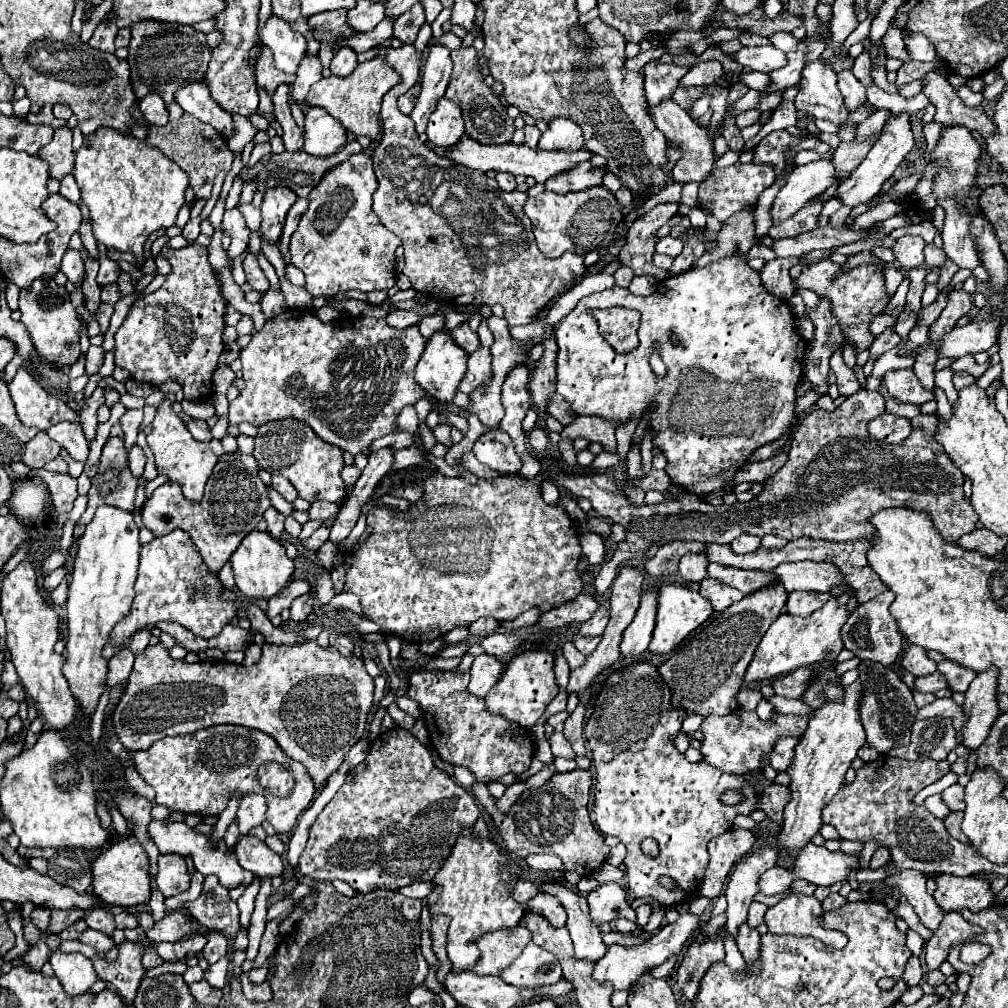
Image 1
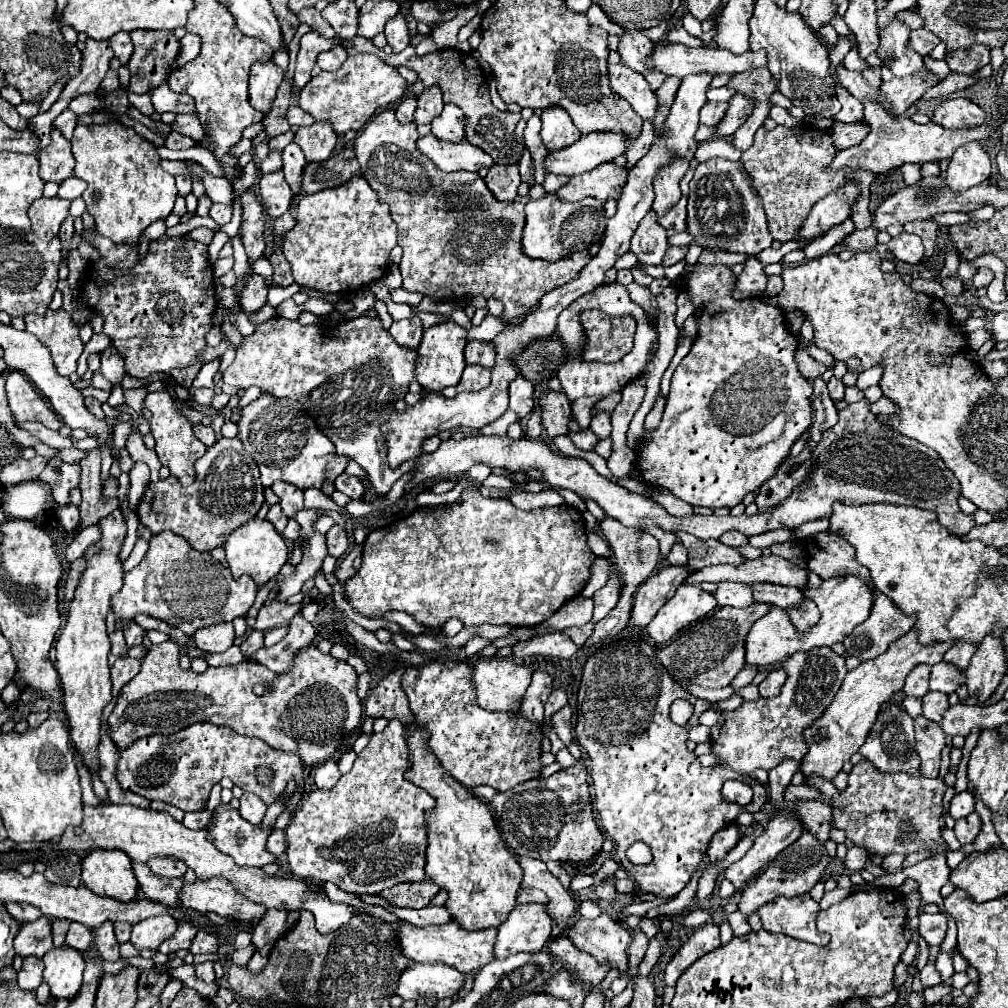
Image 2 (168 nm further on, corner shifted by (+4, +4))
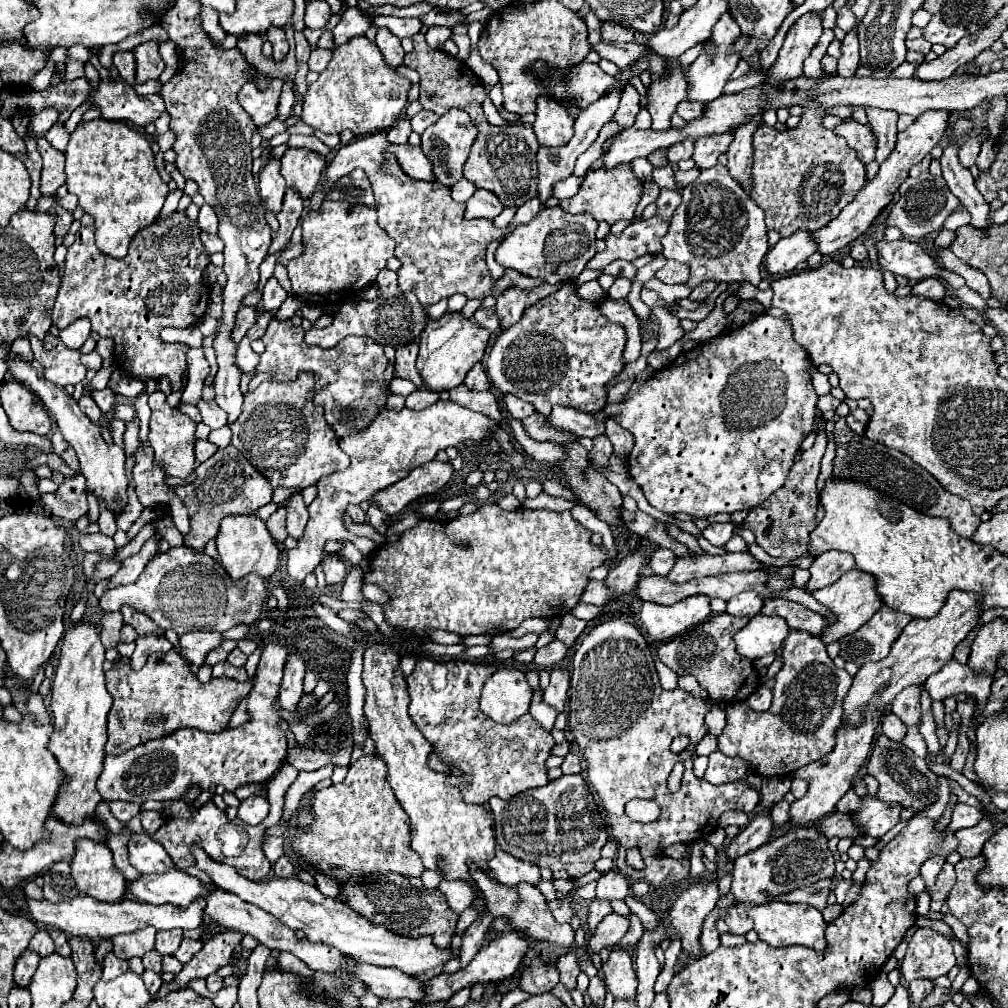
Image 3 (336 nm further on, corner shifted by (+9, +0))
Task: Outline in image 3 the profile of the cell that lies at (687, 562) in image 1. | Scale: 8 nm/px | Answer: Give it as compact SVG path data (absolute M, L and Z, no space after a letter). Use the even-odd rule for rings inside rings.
M658 548L658 550L654 552L654 556L650 558L648 564L650 564L650 568L652 568L654 574L658 574L658 576L666 576L666 574L672 570L674 562L676 562L676 556L672 554L672 550Z

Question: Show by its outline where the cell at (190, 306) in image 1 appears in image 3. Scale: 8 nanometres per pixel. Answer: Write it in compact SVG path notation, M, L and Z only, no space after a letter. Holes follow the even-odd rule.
M172 212L166 220L158 218L148 228L140 230L132 240L128 258L116 260L98 252L94 244L94 226L82 226L76 234L76 242L68 248L64 274L60 292L56 298L56 306L52 310L52 322L56 328L66 328L78 318L88 318L92 324L92 332L100 336L108 336L114 340L116 364L120 370L128 372L134 378L162 378L166 376L172 384L172 390L178 392L182 388L182 374L186 370L186 344L166 344L160 340L160 330L166 326L172 328L188 328L198 318L206 314L206 306L210 300L210 290L202 284L202 272L210 264L210 254L204 250L200 240L200 226L190 220L184 212Z

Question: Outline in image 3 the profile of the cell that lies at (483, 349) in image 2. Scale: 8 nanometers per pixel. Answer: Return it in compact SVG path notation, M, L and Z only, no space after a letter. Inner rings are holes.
M476 364L476 366L468 372L468 376L466 376L466 380L464 380L464 386L466 386L468 390L490 390L490 388L492 388L492 384L490 384L490 380L488 380L482 364Z

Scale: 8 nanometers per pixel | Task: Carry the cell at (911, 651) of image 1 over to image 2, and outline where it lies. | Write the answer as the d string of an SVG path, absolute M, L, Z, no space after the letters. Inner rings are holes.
M919 664L919 666L915 666L915 668L909 672L907 680L905 680L903 692L905 692L907 696L917 696L917 698L921 698L923 694L927 694L927 692L929 692L929 684L927 684L927 680L929 680L929 670L931 670L929 664Z

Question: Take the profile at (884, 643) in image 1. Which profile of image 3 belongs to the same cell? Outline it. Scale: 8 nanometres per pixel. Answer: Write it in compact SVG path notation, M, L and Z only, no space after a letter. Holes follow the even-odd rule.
M886 604L860 630L840 640L840 656L856 664L876 662L888 656L892 642L912 620L908 614L890 610Z

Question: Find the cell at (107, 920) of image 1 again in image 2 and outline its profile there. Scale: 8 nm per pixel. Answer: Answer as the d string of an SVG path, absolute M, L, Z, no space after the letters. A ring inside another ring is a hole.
M103 922L99 928L93 930L93 936L95 936L95 948L97 952L105 958L105 960L119 960L119 942L115 938L115 932L113 932L113 922Z

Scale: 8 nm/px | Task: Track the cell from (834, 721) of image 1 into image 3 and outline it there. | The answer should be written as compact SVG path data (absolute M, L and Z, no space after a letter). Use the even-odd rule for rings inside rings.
M952 590L944 606L934 618L928 618L928 620L914 618L902 630L898 640L892 644L892 650L884 660L864 664L860 672L854 676L852 690L844 700L844 718L848 718L856 726L860 724L860 718L862 718L858 708L868 706L868 710L876 710L878 706L890 704L896 698L896 694L902 692L906 686L924 684L930 674L938 672L948 660L952 660L954 648L958 646L958 642L962 642L968 636L968 632L978 624L978 618L982 614L980 604L982 604L982 594ZM882 686L886 686L886 690L878 694Z

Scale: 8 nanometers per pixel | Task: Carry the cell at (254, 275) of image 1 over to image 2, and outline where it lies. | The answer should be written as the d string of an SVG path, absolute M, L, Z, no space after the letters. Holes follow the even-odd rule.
M251 274L245 282L245 288L241 290L241 306L245 314L253 314L267 302L267 284L265 278L259 274Z

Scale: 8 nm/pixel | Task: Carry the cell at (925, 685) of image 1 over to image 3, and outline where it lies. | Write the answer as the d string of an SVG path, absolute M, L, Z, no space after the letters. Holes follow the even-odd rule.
M950 660L940 672L932 674L924 682L924 688L930 692L932 700L944 700L948 696L958 696L962 692L976 696L978 706L974 711L966 734L970 743L977 744L975 733L976 718L984 711L986 700L990 696L992 682L994 682L994 676L976 674L968 664L960 664L956 660Z

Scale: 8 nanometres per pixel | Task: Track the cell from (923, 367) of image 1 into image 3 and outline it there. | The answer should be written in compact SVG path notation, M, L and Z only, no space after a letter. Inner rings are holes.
M926 278L926 280L920 280L912 286L912 292L910 296L924 296L924 298L930 298L930 300L942 300L946 294L944 290L944 284L936 278Z

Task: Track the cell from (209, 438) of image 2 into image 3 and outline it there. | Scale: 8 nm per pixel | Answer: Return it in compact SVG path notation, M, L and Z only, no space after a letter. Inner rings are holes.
M198 440L198 442L196 442L196 460L198 460L198 462L206 462L216 450L218 450L218 446L214 446L212 442L208 442L208 440Z

